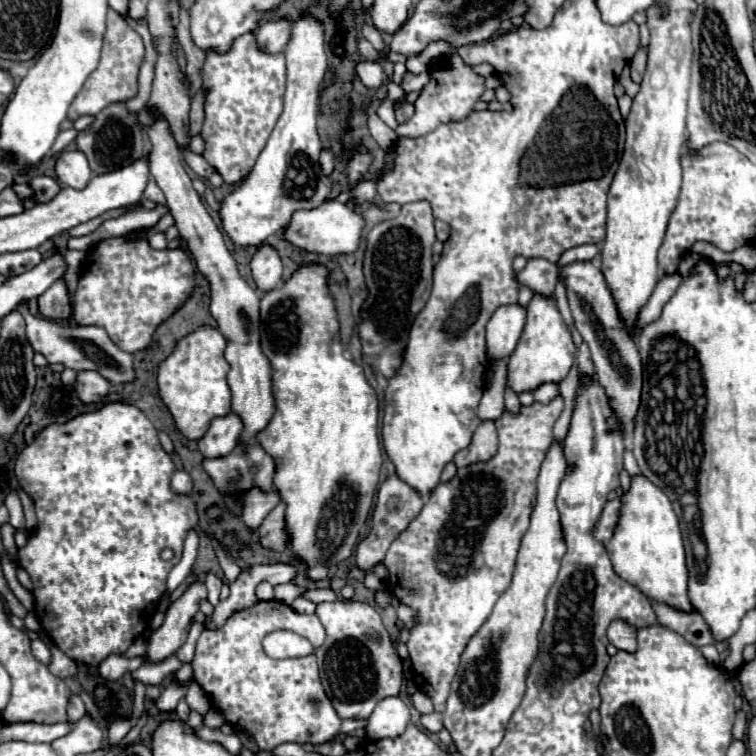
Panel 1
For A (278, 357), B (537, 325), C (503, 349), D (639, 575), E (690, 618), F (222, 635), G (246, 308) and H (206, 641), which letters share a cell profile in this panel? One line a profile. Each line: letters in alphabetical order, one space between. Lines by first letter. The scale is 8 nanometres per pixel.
A
B
C
D
E
F H
G

